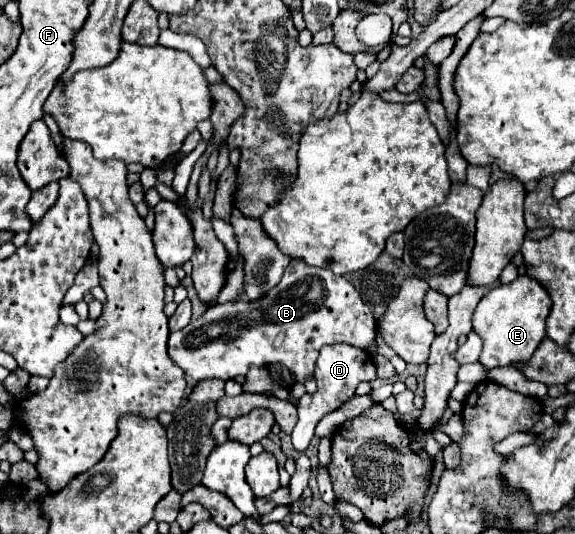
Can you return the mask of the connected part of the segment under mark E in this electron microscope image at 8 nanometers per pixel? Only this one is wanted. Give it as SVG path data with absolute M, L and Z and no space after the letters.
M517 277L509 285L491 289L473 313L473 331L483 339L479 363L485 369L509 367L513 363L529 361L545 337L545 317L549 315L549 293L531 277Z

